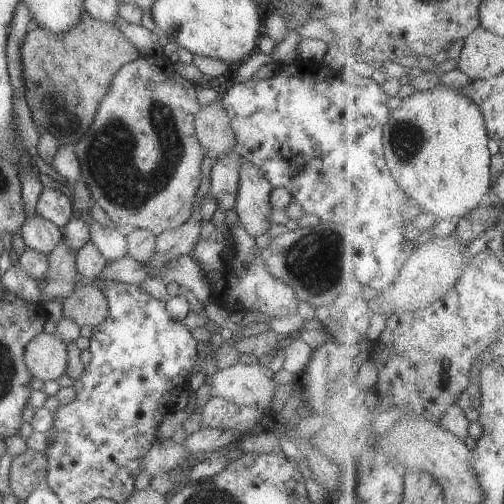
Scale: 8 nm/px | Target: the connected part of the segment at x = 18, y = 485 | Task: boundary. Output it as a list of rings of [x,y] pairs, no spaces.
[[[27,449],[23,454],[13,457],[8,474],[9,491],[17,501],[25,501],[33,490],[41,488],[46,469],[45,452]]]

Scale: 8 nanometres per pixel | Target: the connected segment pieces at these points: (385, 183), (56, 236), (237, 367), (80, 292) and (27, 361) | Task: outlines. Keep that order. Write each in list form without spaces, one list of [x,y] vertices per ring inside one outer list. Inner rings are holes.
[[[295,58],[291,64],[276,66],[271,75],[263,80],[251,78],[232,83],[219,98],[236,139],[233,154],[257,167],[273,189],[283,187],[291,195],[292,204],[298,205],[304,214],[317,216],[320,221],[355,224],[361,228],[365,224],[369,228],[373,226],[373,234],[369,232],[369,250],[361,252],[361,258],[377,258],[379,284],[367,284],[367,288],[378,294],[387,292],[395,284],[417,246],[415,240],[405,236],[405,228],[410,219],[406,207],[408,197],[388,168],[384,152],[384,132],[393,112],[387,106],[389,96],[381,92],[383,102],[369,104],[369,112],[363,114],[363,108],[367,108],[367,104],[355,104],[359,92],[353,82],[349,82],[351,86],[345,86],[346,83],[327,62],[317,65],[315,62],[301,62]],[[297,154],[304,157],[305,166],[299,171],[293,171],[290,158]]]
[[[39,214],[27,217],[19,235],[23,239],[24,247],[35,250],[47,256],[62,240],[61,230],[55,224],[48,222]]]
[[[233,364],[217,370],[208,379],[210,397],[220,397],[238,406],[270,407],[276,383],[273,373],[263,364]]]
[[[95,285],[77,287],[61,301],[55,314],[70,319],[77,327],[98,326],[108,316],[103,292]]]
[[[38,333],[24,349],[24,364],[31,377],[57,381],[67,368],[66,345],[55,334]]]

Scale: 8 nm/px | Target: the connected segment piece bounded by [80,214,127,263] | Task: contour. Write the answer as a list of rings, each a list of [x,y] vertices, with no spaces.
[[[83,214],[80,218],[89,226],[89,241],[97,248],[106,262],[113,263],[127,255],[125,231],[120,231],[118,228],[101,227],[91,220],[90,214]]]

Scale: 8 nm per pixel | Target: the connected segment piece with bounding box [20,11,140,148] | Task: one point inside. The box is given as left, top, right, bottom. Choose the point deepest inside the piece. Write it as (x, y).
(66, 76)

